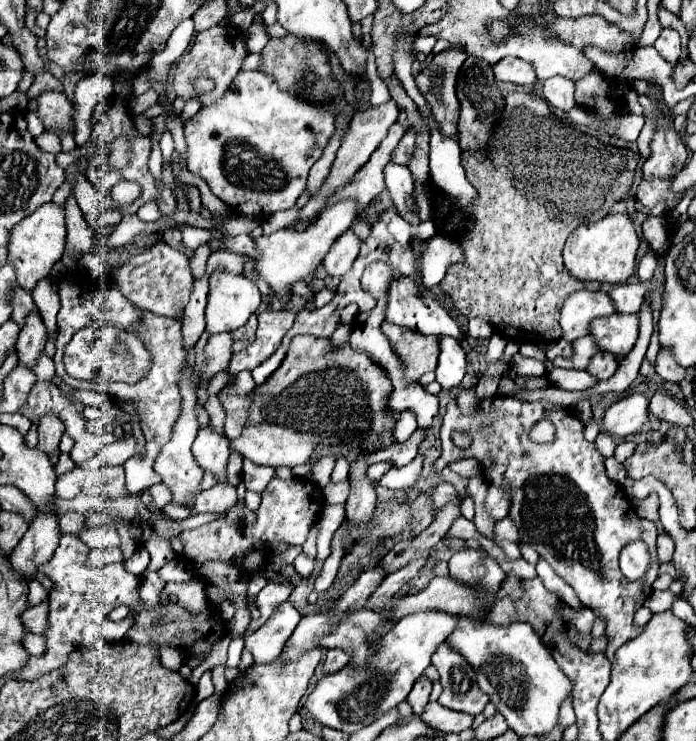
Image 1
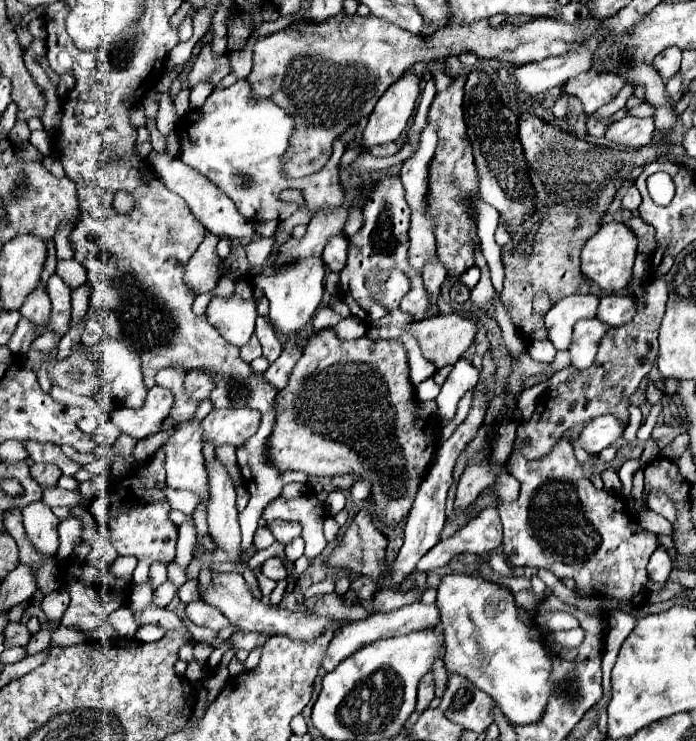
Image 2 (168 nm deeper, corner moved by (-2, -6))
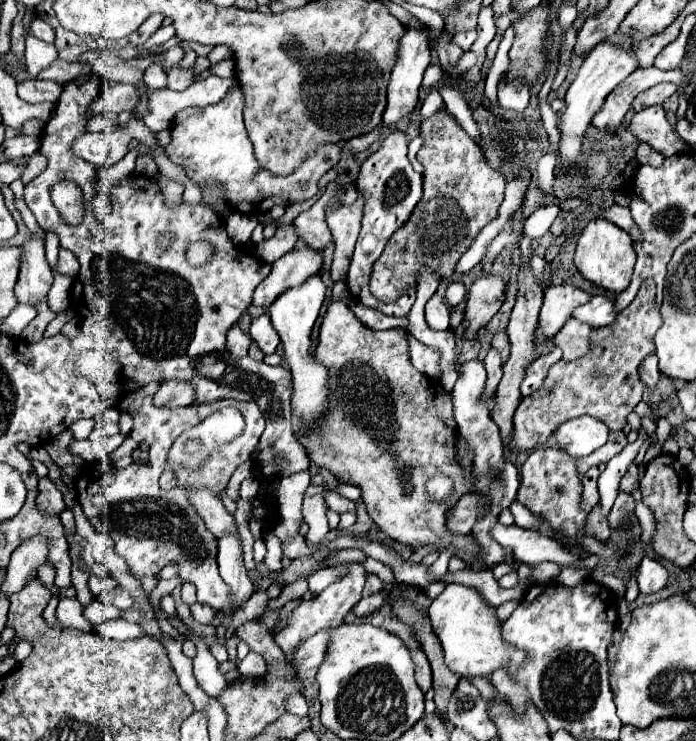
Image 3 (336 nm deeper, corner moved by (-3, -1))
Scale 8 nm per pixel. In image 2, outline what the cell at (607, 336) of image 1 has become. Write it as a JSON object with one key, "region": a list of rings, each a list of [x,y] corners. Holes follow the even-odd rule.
{"region":[[[598,318],[592,320],[580,320],[574,326],[572,332],[572,342],[570,342],[570,360],[572,360],[572,368],[576,370],[584,370],[588,368],[598,352],[598,344],[602,340],[602,336],[608,332],[608,326],[602,324]]]}

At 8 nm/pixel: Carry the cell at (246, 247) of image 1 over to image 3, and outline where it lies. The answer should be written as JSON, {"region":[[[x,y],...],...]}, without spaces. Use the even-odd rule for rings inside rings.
{"region":[[[233,211],[227,219],[225,219],[225,227],[227,227],[227,235],[231,241],[235,241],[237,245],[243,245],[249,241],[251,231],[257,227],[257,219],[253,215],[243,215]]]}

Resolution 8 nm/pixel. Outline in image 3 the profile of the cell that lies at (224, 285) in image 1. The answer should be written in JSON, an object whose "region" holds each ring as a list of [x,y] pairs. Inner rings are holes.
{"region":[[[235,323],[229,333],[227,333],[227,349],[233,353],[233,355],[245,355],[247,349],[251,345],[251,337],[249,333],[245,333],[239,323]]]}

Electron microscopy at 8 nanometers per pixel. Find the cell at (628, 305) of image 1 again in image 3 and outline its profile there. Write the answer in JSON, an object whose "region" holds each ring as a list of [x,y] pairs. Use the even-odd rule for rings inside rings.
{"region":[[[595,295],[589,303],[577,307],[573,311],[573,317],[581,319],[581,321],[585,321],[589,325],[593,325],[595,329],[613,323],[617,319],[617,315],[619,313],[615,309],[615,303],[609,297],[605,297],[605,295]]]}

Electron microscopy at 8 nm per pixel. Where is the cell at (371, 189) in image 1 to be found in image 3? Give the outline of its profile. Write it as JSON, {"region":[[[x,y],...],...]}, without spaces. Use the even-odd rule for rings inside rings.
{"region":[[[309,245],[303,249],[293,249],[293,251],[285,253],[281,259],[277,259],[271,265],[271,273],[255,289],[253,303],[269,307],[275,301],[275,297],[279,293],[283,293],[283,289],[287,291],[287,289],[303,283],[303,279],[307,279],[307,275],[317,273],[321,269],[321,263],[323,263],[321,251],[317,251]]]}

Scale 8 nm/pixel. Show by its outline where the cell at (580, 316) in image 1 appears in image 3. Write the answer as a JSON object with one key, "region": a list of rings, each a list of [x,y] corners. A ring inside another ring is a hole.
{"region":[[[565,283],[565,285],[549,285],[545,291],[545,301],[541,307],[539,323],[549,339],[553,339],[559,329],[571,317],[571,311],[591,299],[591,293]]]}

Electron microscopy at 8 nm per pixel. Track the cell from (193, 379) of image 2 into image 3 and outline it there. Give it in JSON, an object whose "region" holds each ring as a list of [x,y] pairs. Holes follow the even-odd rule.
{"region":[[[165,381],[161,383],[153,403],[157,407],[187,407],[195,403],[195,387],[189,381]]]}

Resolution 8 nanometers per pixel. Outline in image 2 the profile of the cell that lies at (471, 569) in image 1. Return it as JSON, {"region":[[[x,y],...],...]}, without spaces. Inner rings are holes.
{"region":[[[448,574],[442,578],[438,586],[438,598],[436,598],[438,610],[440,610],[440,624],[442,624],[442,634],[444,634],[444,664],[448,674],[460,674],[474,682],[480,690],[492,696],[496,706],[504,712],[504,716],[516,724],[532,724],[540,720],[544,714],[544,708],[550,698],[550,658],[546,656],[542,644],[534,642],[528,638],[530,626],[522,624],[516,614],[516,602],[510,590],[474,578],[474,576],[464,576],[464,574]]]}

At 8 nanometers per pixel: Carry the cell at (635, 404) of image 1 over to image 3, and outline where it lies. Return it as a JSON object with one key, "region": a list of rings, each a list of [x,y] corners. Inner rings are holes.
{"region":[[[589,415],[569,419],[555,431],[557,445],[573,457],[591,455],[593,451],[607,443],[607,435],[609,435],[607,425],[601,419]]]}

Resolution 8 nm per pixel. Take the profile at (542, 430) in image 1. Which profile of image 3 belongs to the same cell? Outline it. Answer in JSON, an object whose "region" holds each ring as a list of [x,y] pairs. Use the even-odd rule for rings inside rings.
{"region":[[[647,279],[633,303],[619,313],[615,323],[593,329],[591,351],[583,359],[555,363],[543,387],[519,403],[513,417],[513,435],[503,443],[507,459],[519,455],[521,451],[543,445],[559,427],[559,423],[581,415],[599,417],[611,431],[623,431],[627,425],[627,415],[641,401],[645,385],[639,379],[639,365],[655,351],[653,337],[659,327],[661,313],[655,301],[655,283]]]}

